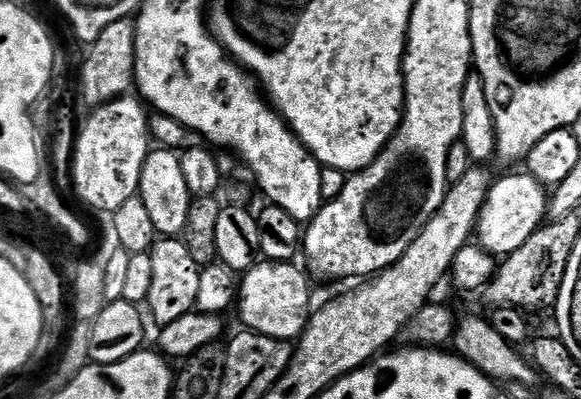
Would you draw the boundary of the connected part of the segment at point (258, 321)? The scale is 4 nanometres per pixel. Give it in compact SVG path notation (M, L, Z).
M263 260L255 264L254 268L247 269L240 281L240 292L236 297L236 309L242 312L242 321L247 330L251 333L268 335L272 339L293 342L302 336L306 330L306 322L309 321L312 312L310 305L310 285L306 277L297 269L297 264L285 261Z

